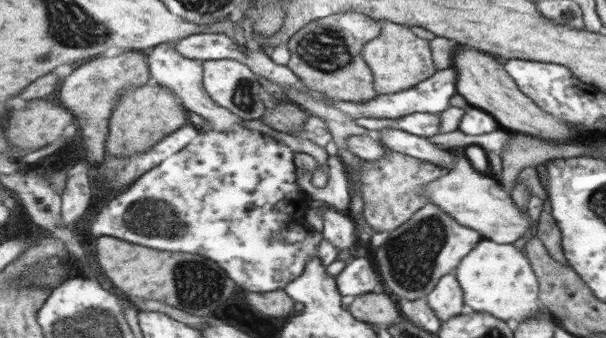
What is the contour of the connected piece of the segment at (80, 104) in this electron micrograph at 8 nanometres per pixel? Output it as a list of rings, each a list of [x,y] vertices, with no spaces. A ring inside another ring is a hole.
[[[125,51],[114,58],[102,58],[102,55],[86,60],[76,66],[73,72],[64,77],[56,90],[61,105],[74,113],[74,128],[65,144],[58,151],[39,160],[38,164],[46,171],[68,171],[76,162],[86,161],[86,166],[100,165],[105,154],[106,136],[109,134],[109,118],[124,87],[142,86],[148,80],[147,64],[144,64],[144,54],[138,51]]]

